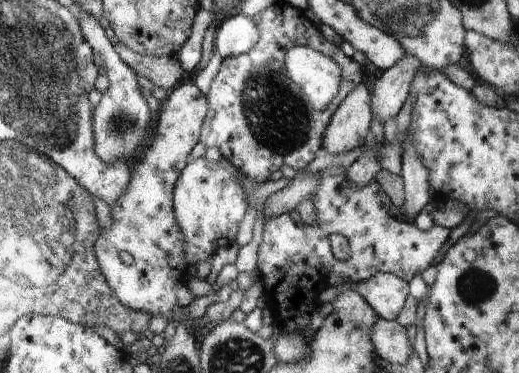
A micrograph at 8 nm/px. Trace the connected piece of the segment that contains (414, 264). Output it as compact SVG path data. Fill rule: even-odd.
M332 167L320 171L321 184L315 196L312 196L312 203L315 204L314 212L317 212L318 220L311 225L298 225L290 215L284 214L263 224L262 243L257 252L257 270L260 274L260 282L263 285L264 308L268 308L274 317L279 329L289 333L299 331L311 337L324 326L325 316L320 314L320 301L318 296L332 285L329 283L331 275L343 277L348 281L359 283L370 279L377 272L390 273L399 279L408 282L414 275L420 275L426 268L435 263L438 250L447 242L450 236L450 229L434 225L429 230L421 230L411 223L390 220L388 216L388 195L378 184L378 181L370 181L361 186L353 185L347 179L347 169L344 167ZM342 234L350 246L350 258L343 262L336 259L330 251L328 236Z

